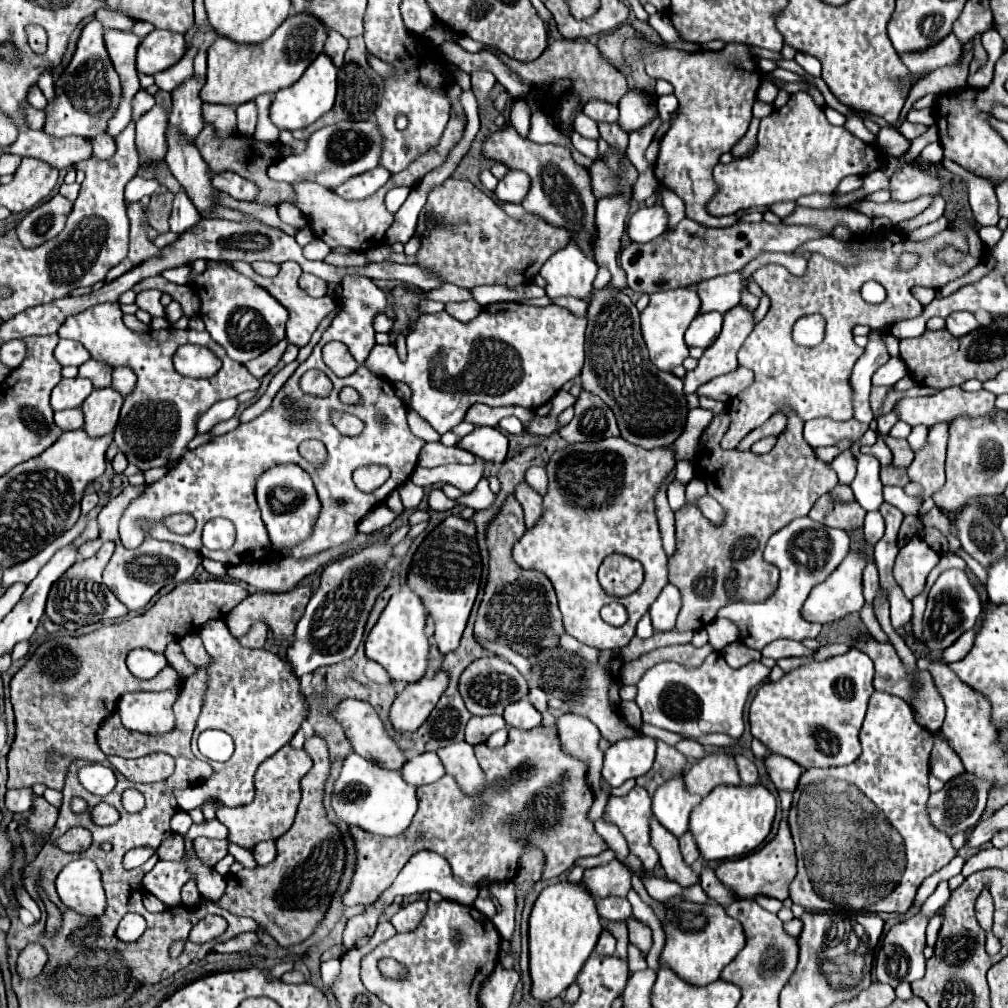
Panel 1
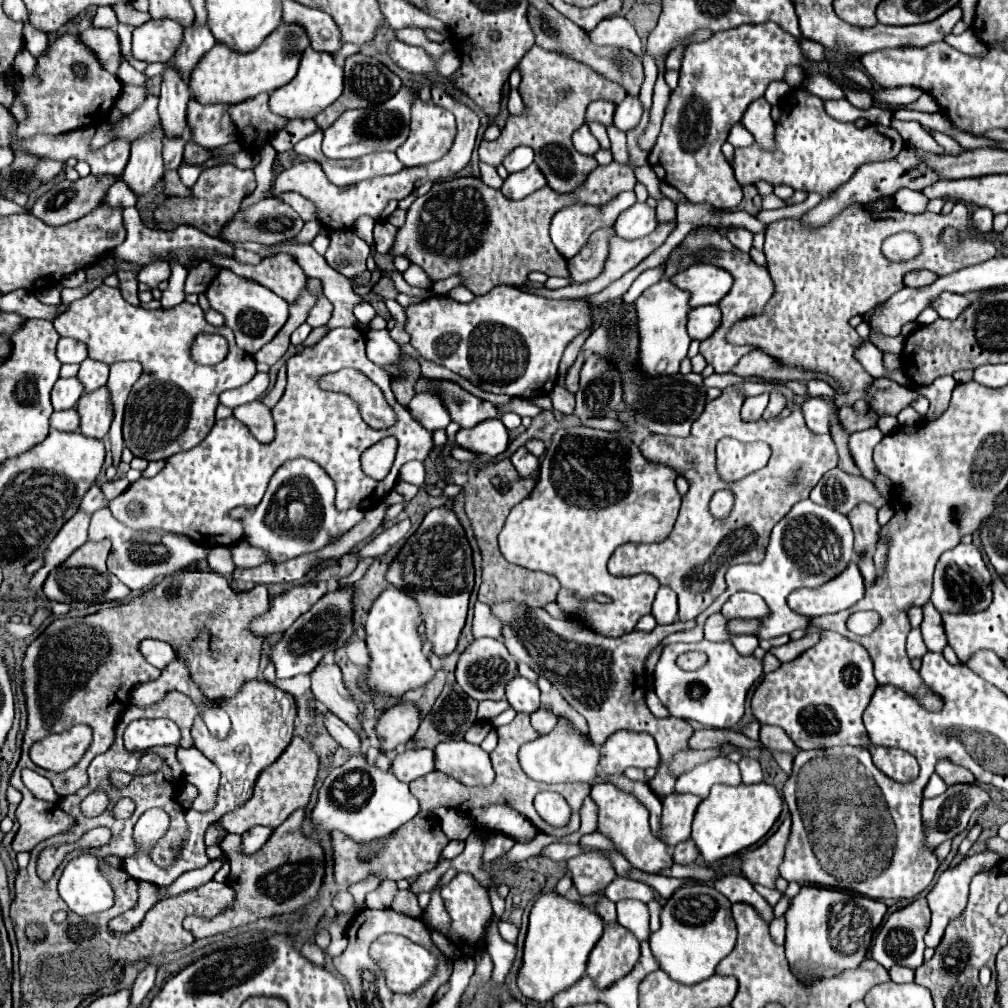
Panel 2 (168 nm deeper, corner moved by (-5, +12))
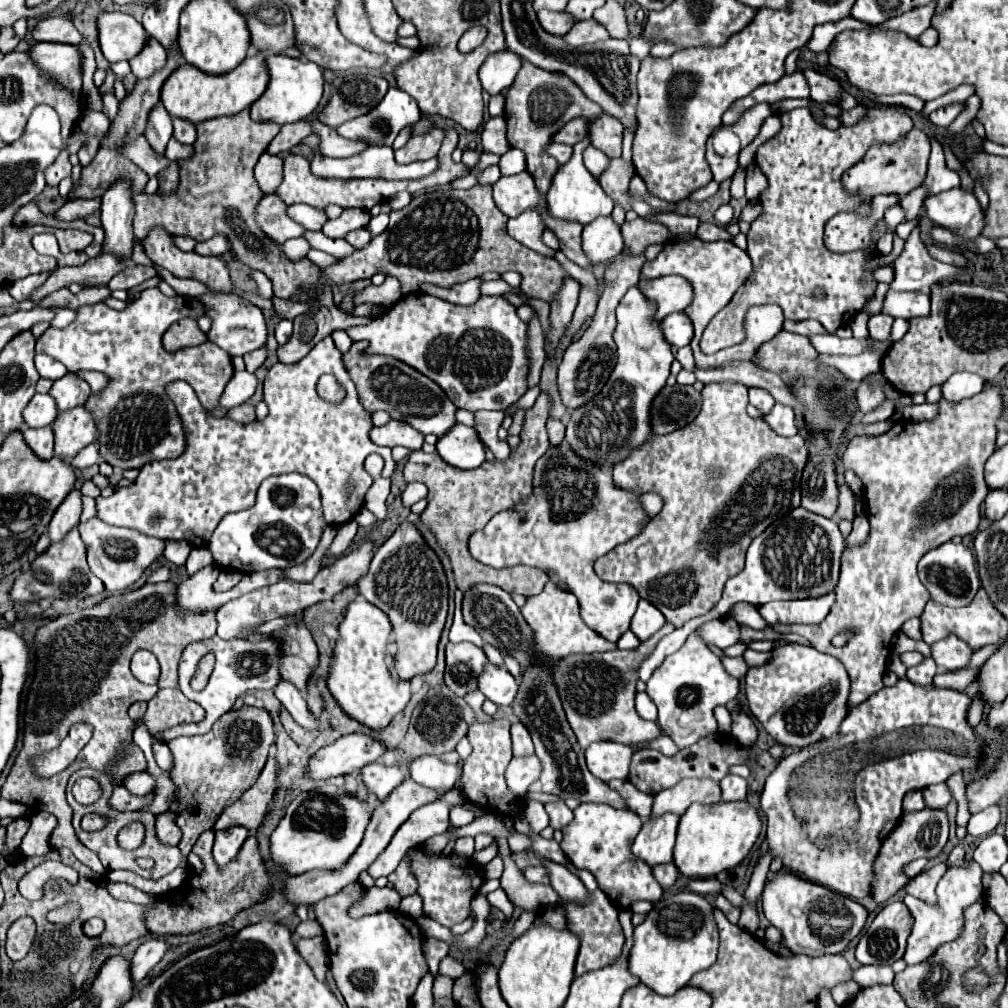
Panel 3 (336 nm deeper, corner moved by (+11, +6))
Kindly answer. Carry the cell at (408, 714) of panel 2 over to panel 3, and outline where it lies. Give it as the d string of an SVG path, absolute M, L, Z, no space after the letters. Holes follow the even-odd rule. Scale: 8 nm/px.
M348 734L336 742L320 748L306 766L306 774L312 780L328 780L334 776L346 776L352 770L376 762L386 752L386 746L372 740L366 734Z

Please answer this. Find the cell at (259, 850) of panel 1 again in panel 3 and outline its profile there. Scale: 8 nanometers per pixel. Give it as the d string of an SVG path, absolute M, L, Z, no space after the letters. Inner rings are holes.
M232 826L228 830L218 830L216 844L214 844L214 860L220 866L234 860L246 838L248 838L248 830L244 826Z

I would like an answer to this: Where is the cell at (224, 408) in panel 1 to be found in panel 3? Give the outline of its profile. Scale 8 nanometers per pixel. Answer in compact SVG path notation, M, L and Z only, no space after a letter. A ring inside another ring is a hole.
M246 370L234 372L232 380L228 382L228 386L220 398L220 408L234 408L234 406L246 402L254 394L256 384L258 384L258 380L254 374L246 372Z

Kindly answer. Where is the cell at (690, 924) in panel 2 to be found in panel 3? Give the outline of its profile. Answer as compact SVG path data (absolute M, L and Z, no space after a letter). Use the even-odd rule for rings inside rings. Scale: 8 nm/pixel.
M694 892L668 894L654 904L646 920L634 928L634 946L628 958L628 970L656 994L672 996L688 980L716 962L718 928L710 902Z

